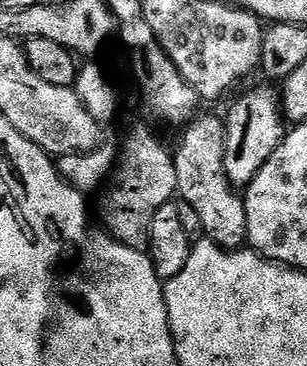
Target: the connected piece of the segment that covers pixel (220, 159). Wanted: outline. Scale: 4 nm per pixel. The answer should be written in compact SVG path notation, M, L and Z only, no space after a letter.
M195 116L189 125L181 130L178 146L173 146L172 156L176 167L177 196L196 211L202 224L202 233L221 249L240 249L247 244L246 202L243 194L230 184L224 171L224 143L226 123L221 116Z

